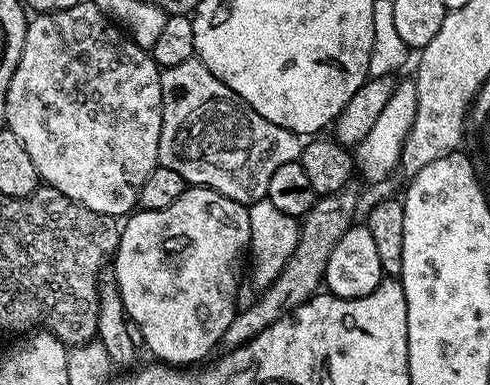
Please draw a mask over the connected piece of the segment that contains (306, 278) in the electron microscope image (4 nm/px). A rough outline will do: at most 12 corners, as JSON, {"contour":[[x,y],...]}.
{"contour":[[354,187],[318,201],[301,218],[299,242],[276,280],[239,308],[227,350],[310,300],[328,255],[355,224]]}

